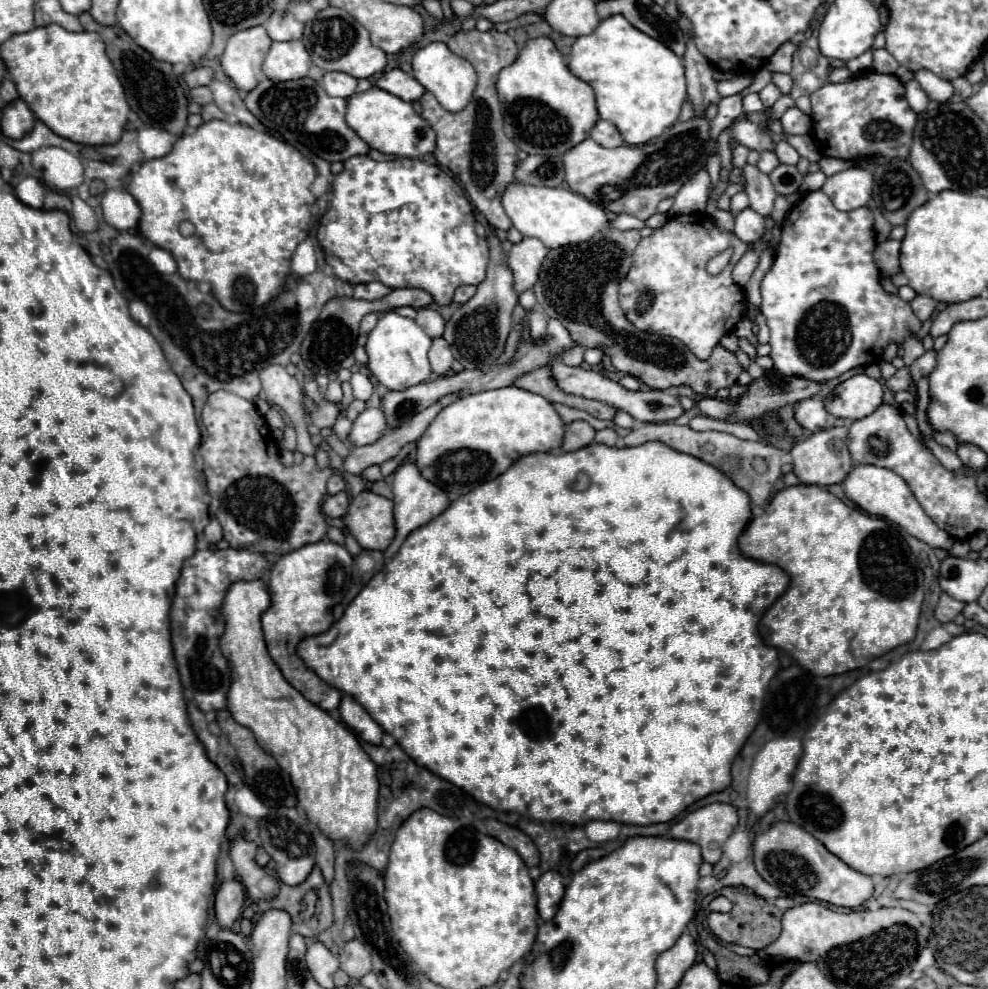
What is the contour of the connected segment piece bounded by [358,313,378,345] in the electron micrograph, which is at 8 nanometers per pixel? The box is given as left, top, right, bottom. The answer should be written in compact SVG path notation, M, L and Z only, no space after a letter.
M368 313L362 319L362 323L360 323L360 335L358 335L358 345L366 345L366 337L376 327L376 323L378 323L378 315L376 313Z

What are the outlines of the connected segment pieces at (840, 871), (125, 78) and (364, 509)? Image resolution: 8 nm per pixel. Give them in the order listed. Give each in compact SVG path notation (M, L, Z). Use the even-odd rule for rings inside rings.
M776 821L754 839L754 865L758 875L786 895L806 895L838 907L860 907L872 895L872 879L850 869L842 859L832 855L818 839L792 821Z
M82 13L80 23L86 31L96 31L102 35L108 57L116 67L118 79L124 85L126 99L128 99L132 111L136 111L140 115L140 119L148 119L148 121L144 121L146 125L166 129L174 135L182 135L182 131L186 127L186 117L188 117L188 111L186 111L188 99L184 95L184 89L182 89L178 77L172 71L172 65L156 61L150 53L146 53L142 47L138 47L120 27L108 27L108 25L96 23L90 17L90 13Z
M362 491L352 499L344 525L364 549L384 551L396 535L394 501L372 491Z

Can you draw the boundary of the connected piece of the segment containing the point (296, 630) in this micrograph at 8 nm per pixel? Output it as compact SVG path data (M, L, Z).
M322 539L318 543L304 545L302 549L296 549L294 553L280 557L274 563L268 579L272 605L262 615L262 629L264 629L268 653L274 659L274 663L280 667L284 679L294 689L298 689L308 701L312 701L314 705L326 711L338 707L342 693L330 687L328 683L324 683L314 671L304 667L304 663L294 653L296 653L296 645L302 639L324 633L334 623L332 609L342 601L344 593L350 587L352 561L354 559L344 545Z

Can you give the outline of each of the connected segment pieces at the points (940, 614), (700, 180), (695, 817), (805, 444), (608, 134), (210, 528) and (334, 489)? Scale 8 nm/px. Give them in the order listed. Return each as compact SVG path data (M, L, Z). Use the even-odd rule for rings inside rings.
M942 593L934 617L936 617L940 623L948 623L948 621L952 621L962 609L964 609L964 603L962 603L962 601L958 601L958 599Z
M706 167L698 169L698 171L682 185L682 189L676 193L676 201L674 201L672 209L668 211L670 217L706 211L710 185L712 185L712 181L710 181L710 175L708 175Z
M712 803L688 813L670 829L672 839L700 845L702 859L716 863L722 857L722 847L738 823L738 813L728 803Z
M846 427L822 429L822 431L812 433L810 437L806 437L804 441L800 441L792 447L790 455L792 455L794 475L800 479L802 485L828 487L828 485L836 485L836 483L844 481L848 471L854 467L852 457L848 453L848 447L846 447L846 435L848 435Z
M602 119L594 125L594 129L590 131L590 137L592 137L598 145L608 147L608 149L624 145L624 139L622 139L622 135L618 133L618 129L616 129L614 125L610 125L608 121L602 121Z
M210 519L210 523L200 533L200 543L204 547L210 547L210 545L216 545L220 539L222 539L222 527L218 525L216 519Z
M334 473L330 479L328 479L328 495L336 495L340 491L346 489L346 483L344 483L344 477L340 473Z

